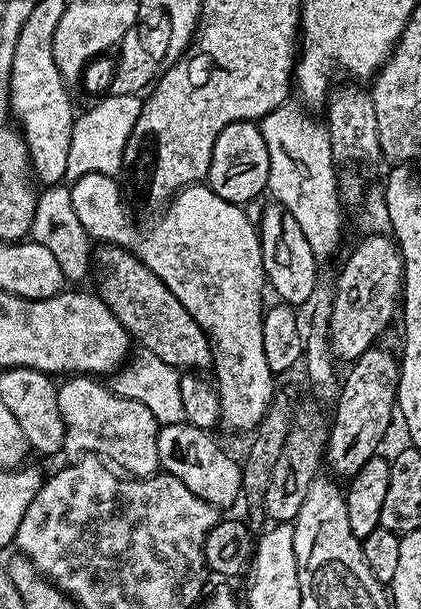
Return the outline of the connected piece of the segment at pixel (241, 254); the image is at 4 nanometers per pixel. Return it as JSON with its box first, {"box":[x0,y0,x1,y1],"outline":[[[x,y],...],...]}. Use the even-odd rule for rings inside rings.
{"box":[70,173,275,432],"outline":[[[101,173],[83,174],[78,180],[72,181],[70,187],[71,201],[75,208],[75,215],[83,224],[83,229],[89,236],[90,241],[100,242],[101,244],[115,244],[119,248],[126,248],[133,255],[138,256],[147,267],[167,286],[167,290],[171,290],[171,294],[175,294],[175,298],[179,298],[179,302],[183,302],[183,310],[187,310],[187,314],[191,314],[191,318],[195,318],[195,322],[199,322],[199,326],[205,332],[205,336],[209,340],[211,346],[211,354],[213,355],[212,375],[217,375],[215,379],[215,387],[219,394],[219,406],[221,407],[221,424],[229,427],[233,432],[245,432],[256,428],[257,424],[263,418],[263,414],[269,409],[269,404],[273,401],[275,395],[275,387],[273,388],[273,380],[275,373],[267,366],[267,354],[263,354],[263,303],[261,304],[261,291],[266,291],[267,281],[265,271],[263,270],[263,254],[261,253],[261,238],[259,235],[258,225],[252,224],[247,218],[244,207],[240,204],[232,204],[223,198],[219,198],[219,194],[215,194],[204,183],[198,182],[190,184],[188,188],[182,188],[168,204],[164,205],[161,217],[150,226],[149,229],[140,228],[133,221],[133,216],[129,213],[127,205],[121,201],[121,188],[117,185],[118,181],[111,176],[104,176]]]}

